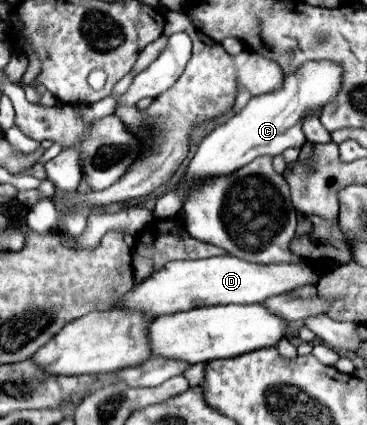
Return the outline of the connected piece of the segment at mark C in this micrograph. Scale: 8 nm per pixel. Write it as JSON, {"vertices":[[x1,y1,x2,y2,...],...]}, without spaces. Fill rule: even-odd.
{"vertices":[[332,60,304,62,296,72,282,78,280,88,252,98,238,114,226,124,216,126,200,144,194,160,186,170,188,180,200,180,208,176,230,174,258,156,278,156,288,148,300,148,304,144,302,124,314,112,320,112,324,104,330,104,338,92,344,70]]}

